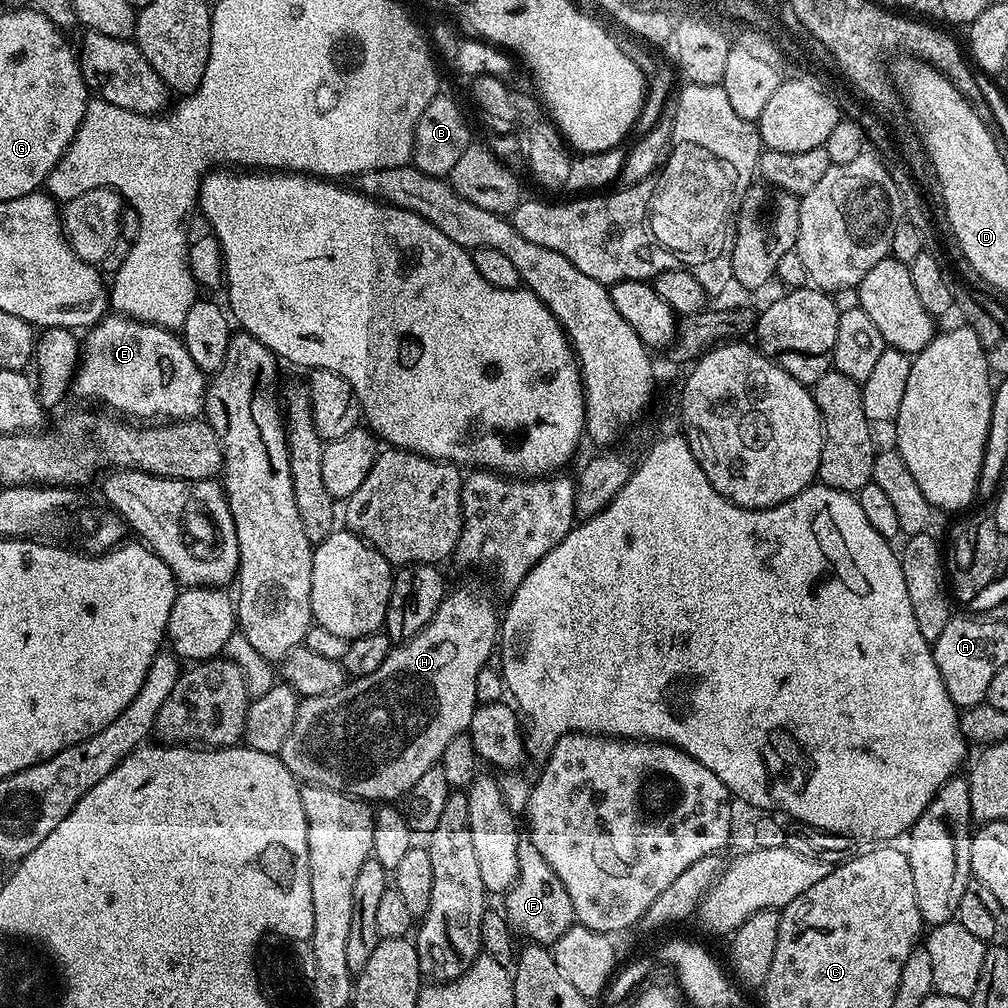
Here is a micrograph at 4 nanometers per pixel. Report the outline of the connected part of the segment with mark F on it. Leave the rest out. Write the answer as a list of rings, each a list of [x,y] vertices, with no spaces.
[[[521,839],[518,846],[518,862],[520,870],[516,885],[509,892],[503,893],[502,911],[508,918],[508,925],[517,937],[525,936],[525,941],[533,944],[551,946],[570,930],[575,921],[574,906],[570,902],[570,894],[566,894],[566,886],[562,886],[562,878],[550,870],[550,862],[538,854],[531,839]]]

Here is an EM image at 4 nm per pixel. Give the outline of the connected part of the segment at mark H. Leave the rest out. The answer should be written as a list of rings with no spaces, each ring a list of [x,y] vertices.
[[[460,588],[457,592],[449,591],[443,602],[438,606],[434,618],[416,636],[403,641],[399,646],[393,647],[392,653],[374,670],[374,674],[357,676],[349,679],[341,688],[330,694],[318,694],[317,696],[306,696],[301,699],[298,706],[298,718],[294,718],[294,726],[290,734],[286,736],[286,742],[282,742],[282,750],[279,752],[281,762],[294,774],[297,780],[304,784],[317,784],[323,788],[329,788],[335,792],[341,792],[347,796],[355,796],[358,800],[373,802],[396,802],[408,795],[410,786],[426,774],[426,770],[437,767],[453,738],[465,735],[470,726],[470,718],[474,718],[474,710],[478,706],[474,694],[474,682],[478,682],[478,670],[482,670],[494,656],[494,649],[498,644],[498,608],[492,605],[492,600],[480,588]]]

